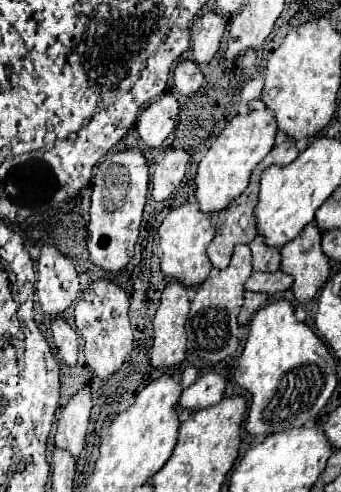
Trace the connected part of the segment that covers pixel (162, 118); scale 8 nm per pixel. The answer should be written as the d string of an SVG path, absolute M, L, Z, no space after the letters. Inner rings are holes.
M165 93L161 95L161 99L153 101L141 113L137 123L137 131L143 145L149 149L159 149L163 141L171 135L177 113L179 113L179 105L171 93Z

